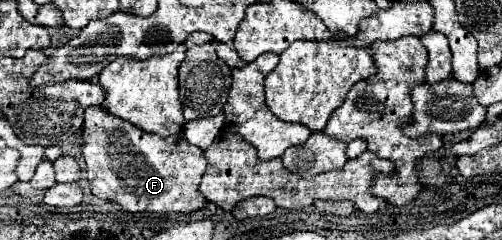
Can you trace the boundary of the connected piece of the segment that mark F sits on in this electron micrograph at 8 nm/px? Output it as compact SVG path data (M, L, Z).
M92 106L84 110L82 142L82 158L94 196L118 202L128 212L194 212L204 206L206 198L198 190L206 170L204 150L190 144L184 132L164 140Z

